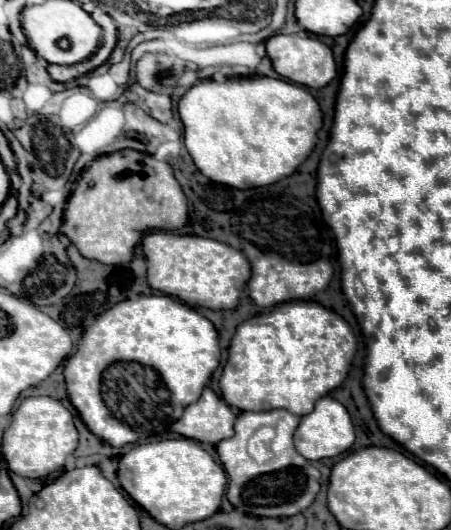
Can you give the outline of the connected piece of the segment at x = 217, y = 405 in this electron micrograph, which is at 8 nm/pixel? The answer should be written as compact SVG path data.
M207 387L199 401L189 405L183 417L173 423L173 431L187 439L217 445L221 439L233 437L235 419L235 411Z

